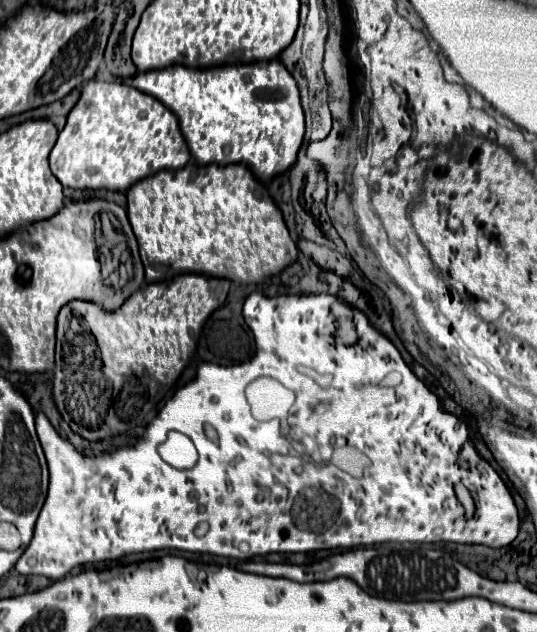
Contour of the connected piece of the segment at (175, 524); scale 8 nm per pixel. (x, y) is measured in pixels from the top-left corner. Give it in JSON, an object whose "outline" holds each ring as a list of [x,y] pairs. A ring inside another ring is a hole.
{"outline":[[[298,291],[276,297],[252,293],[244,301],[242,315],[254,333],[256,355],[240,365],[200,363],[196,377],[166,401],[154,421],[150,421],[148,431],[138,445],[120,447],[98,457],[86,457],[56,431],[42,411],[38,411],[36,431],[48,461],[50,487],[34,529],[34,539],[18,559],[16,571],[20,575],[44,575],[58,581],[76,565],[156,549],[252,559],[268,553],[356,549],[388,541],[444,541],[486,545],[494,549],[510,545],[518,537],[520,517],[508,487],[484,459],[468,471],[458,465],[458,453],[468,439],[467,425],[442,409],[440,399],[412,373],[392,341],[376,331],[360,309],[354,309],[354,327],[358,331],[356,345],[338,349],[334,345],[338,319],[330,311],[330,297],[332,295],[326,293],[314,295]],[[262,375],[276,377],[296,395],[286,435],[280,421],[260,423],[252,420],[244,389],[250,381]],[[392,375],[400,377],[400,383],[396,387],[384,385],[384,379]],[[168,431],[180,431],[194,441],[200,455],[194,469],[178,471],[160,459],[156,447],[166,441]],[[332,437],[336,443],[356,445],[366,453],[372,465],[363,475],[332,471],[332,467],[324,465]],[[456,483],[464,483],[472,493],[476,503],[472,519],[466,519],[464,507],[454,493]]]}

